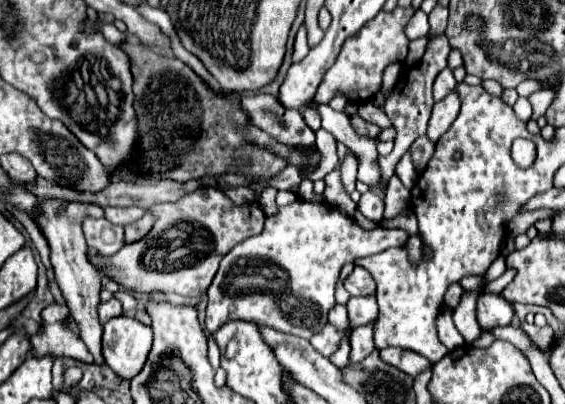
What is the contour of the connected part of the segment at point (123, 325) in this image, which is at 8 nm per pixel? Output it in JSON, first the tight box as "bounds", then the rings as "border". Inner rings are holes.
{"bounds":[102,316,152,378],"border":[[[118,316],[104,324],[102,352],[106,364],[120,376],[132,378],[144,366],[152,348],[152,328],[136,318]]]}

